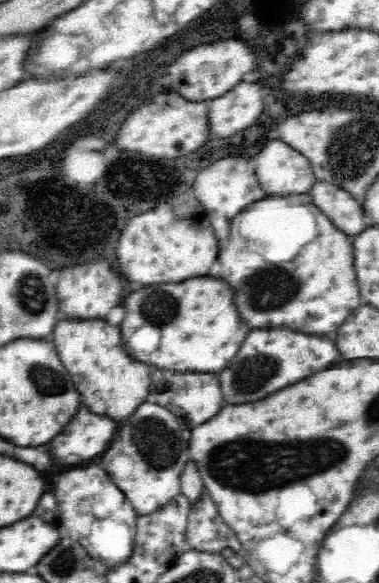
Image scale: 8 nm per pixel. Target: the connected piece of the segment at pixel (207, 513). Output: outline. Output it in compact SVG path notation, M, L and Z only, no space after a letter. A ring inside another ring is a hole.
M206 488L201 490L199 500L191 503L187 532L190 549L220 553L223 548L233 548L241 553L242 544L237 533L226 523Z

